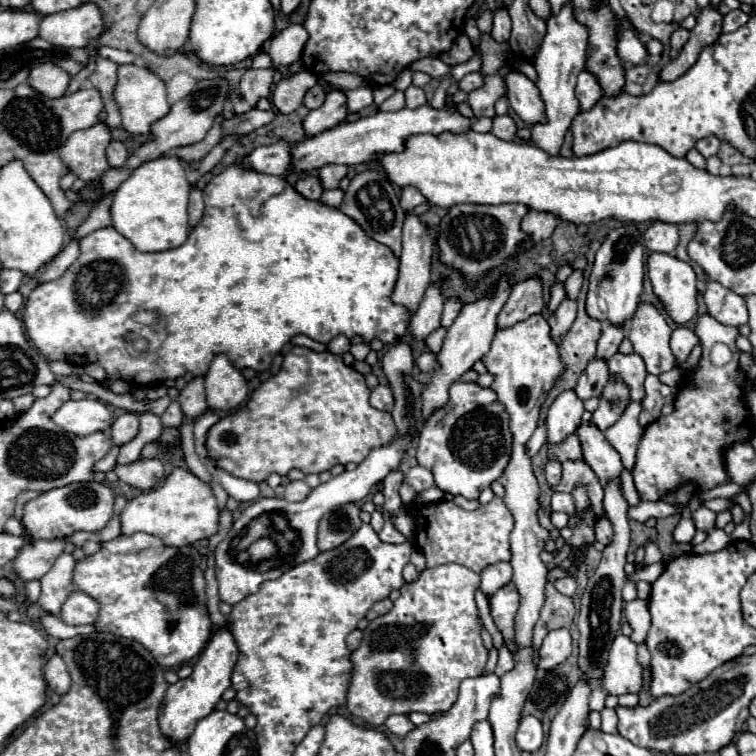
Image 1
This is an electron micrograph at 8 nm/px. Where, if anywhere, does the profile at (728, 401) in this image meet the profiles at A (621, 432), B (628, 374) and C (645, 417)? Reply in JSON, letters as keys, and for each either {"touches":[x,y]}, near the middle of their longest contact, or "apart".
{"A":{"touches":[636,450]},"B":"apart","C":{"touches":[652,422]}}

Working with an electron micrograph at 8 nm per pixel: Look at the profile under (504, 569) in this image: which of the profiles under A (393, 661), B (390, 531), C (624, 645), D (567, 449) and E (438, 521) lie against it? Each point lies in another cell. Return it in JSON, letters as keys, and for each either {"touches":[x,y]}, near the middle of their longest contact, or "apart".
{"A":{"touches":[480,580]},"B":"apart","C":"apart","D":"apart","E":{"touches":[494,563]}}

